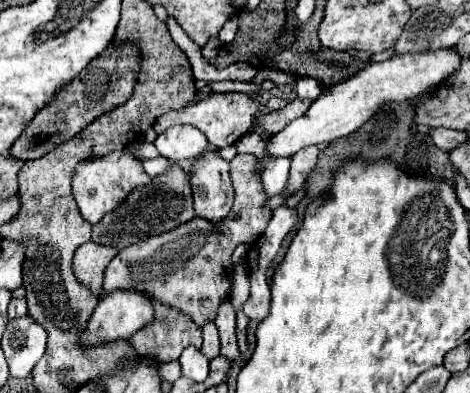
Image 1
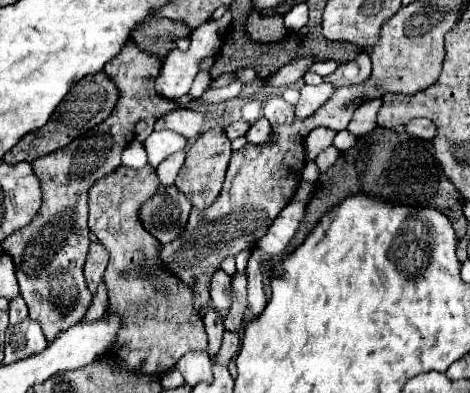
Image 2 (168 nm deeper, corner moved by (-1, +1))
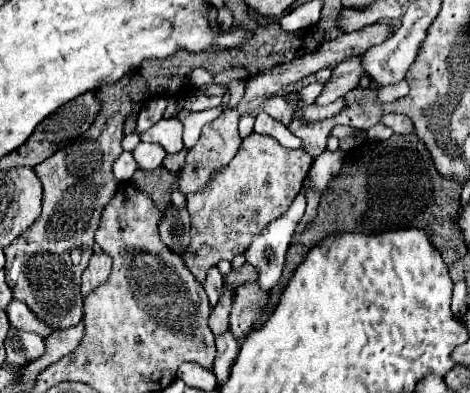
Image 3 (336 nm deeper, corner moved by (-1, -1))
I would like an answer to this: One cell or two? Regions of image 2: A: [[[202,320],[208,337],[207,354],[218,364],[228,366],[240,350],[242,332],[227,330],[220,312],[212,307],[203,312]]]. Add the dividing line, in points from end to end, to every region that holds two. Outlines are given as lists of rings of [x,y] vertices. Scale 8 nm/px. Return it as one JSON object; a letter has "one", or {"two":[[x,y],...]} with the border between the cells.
{"A":{"two":[[225,328],[220,343],[214,358]]}}

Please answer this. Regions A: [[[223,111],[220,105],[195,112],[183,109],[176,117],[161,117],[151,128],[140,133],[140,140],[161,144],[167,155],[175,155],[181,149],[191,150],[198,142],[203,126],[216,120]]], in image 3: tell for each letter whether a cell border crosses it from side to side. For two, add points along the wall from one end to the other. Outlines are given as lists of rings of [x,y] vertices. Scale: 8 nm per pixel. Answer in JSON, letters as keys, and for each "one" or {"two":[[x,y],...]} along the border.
{"A":{"two":[[176,117],[183,126],[181,140],[184,148]]}}

